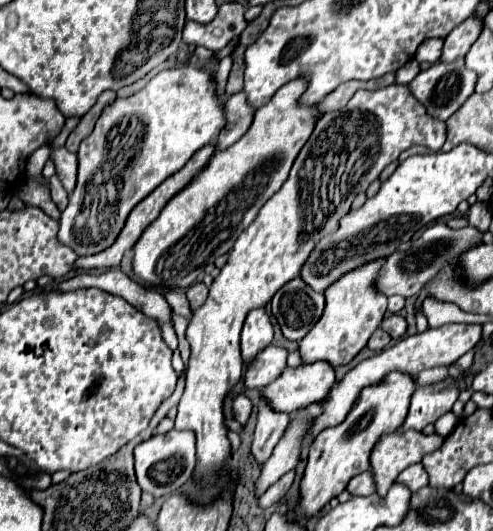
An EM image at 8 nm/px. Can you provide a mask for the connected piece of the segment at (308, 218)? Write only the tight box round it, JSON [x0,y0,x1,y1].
[175,84,447,484]

